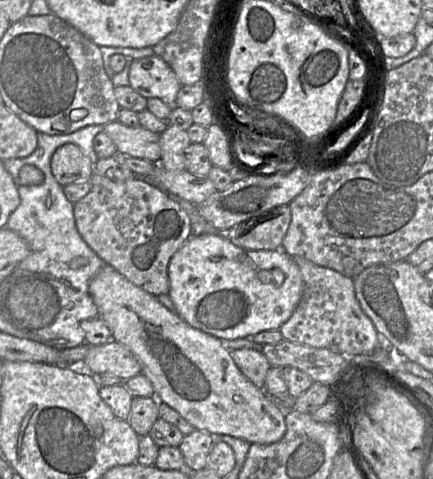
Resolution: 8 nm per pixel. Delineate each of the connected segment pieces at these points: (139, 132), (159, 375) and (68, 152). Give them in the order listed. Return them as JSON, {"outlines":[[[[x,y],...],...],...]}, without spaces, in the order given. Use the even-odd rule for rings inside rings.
{"outlines":[[[[117,120],[105,124],[103,132],[115,143],[117,156],[134,157],[159,164],[161,160],[160,134],[142,126],[130,128]]],[[[104,265],[90,281],[89,293],[98,308],[98,317],[103,319],[111,331],[111,339],[125,345],[138,359],[142,367],[141,374],[151,382],[156,399],[176,410],[196,430],[200,430],[211,435],[229,435],[245,440],[250,444],[269,445],[276,443],[283,438],[286,432],[285,411],[280,407],[276,400],[264,391],[264,389],[256,387],[242,374],[232,359],[231,351],[222,346],[220,339],[189,325],[175,311],[172,312],[162,305],[156,296],[149,294],[140,287],[134,285],[110,265]]],[[[72,143],[59,147],[51,157],[51,171],[61,186],[91,179],[94,164],[82,149]]]]}

